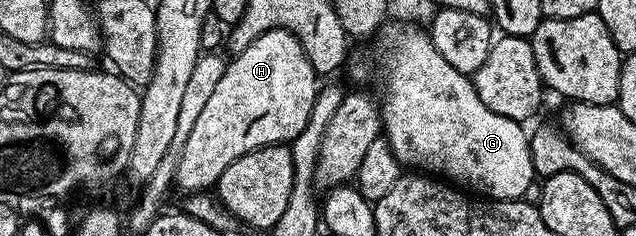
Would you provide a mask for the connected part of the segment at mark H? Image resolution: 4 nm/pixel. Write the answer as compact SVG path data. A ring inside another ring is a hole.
M277 27L273 31L263 33L263 37L251 41L247 49L236 52L232 58L226 62L219 85L212 91L207 105L196 118L186 149L181 156L174 184L177 189L183 189L182 192L199 193L212 188L223 169L231 165L231 161L251 153L256 147L269 147L273 143L292 144L307 125L311 115L312 105L319 90L319 76L311 65L303 45L290 31Z

